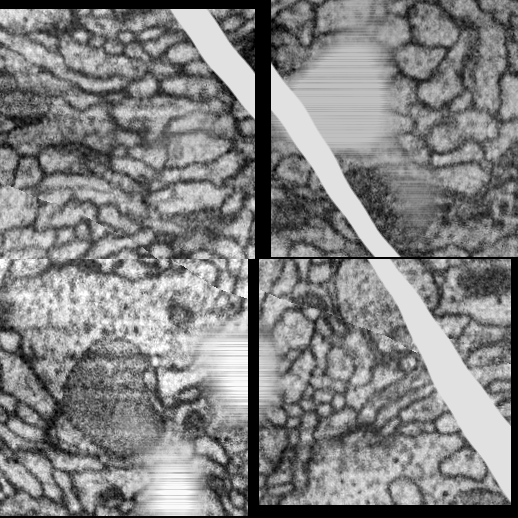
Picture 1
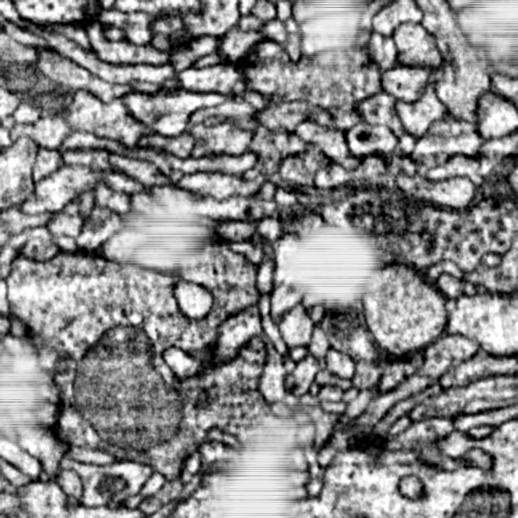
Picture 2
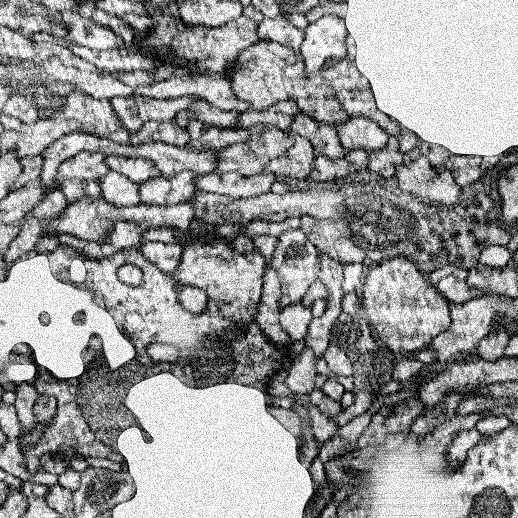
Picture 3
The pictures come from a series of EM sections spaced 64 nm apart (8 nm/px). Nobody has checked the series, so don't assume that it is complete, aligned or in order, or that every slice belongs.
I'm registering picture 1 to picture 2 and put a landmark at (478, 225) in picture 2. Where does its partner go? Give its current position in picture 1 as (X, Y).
(485, 211)

